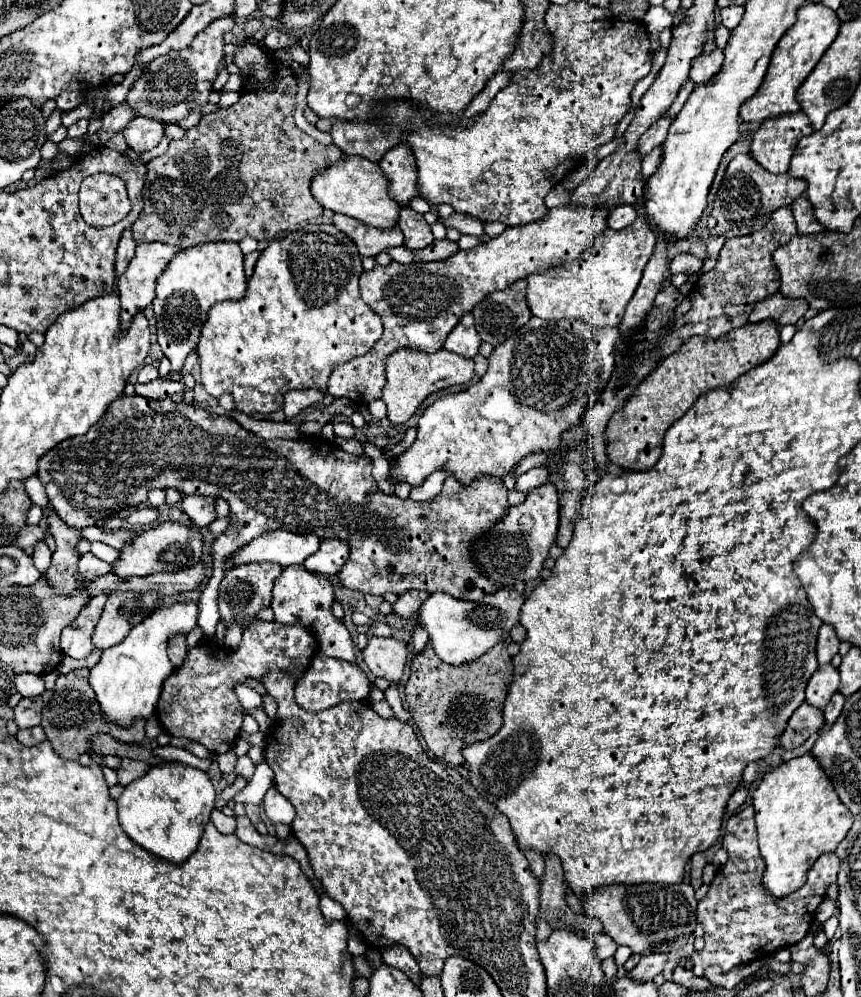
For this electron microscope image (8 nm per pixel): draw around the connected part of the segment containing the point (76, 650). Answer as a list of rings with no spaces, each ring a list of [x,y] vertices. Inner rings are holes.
[[[105,594],[95,596],[79,612],[79,616],[63,630],[63,634],[61,634],[61,650],[63,650],[63,654],[79,660],[79,658],[87,658],[93,652],[95,646],[91,642],[91,636],[93,636],[93,630],[95,630],[95,626],[99,622],[105,600],[107,600]]]

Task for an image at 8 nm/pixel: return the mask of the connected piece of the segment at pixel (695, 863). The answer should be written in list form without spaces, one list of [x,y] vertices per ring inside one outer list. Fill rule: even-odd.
[[[701,852],[691,858],[691,886],[693,888],[699,888],[703,884],[701,882],[701,872],[705,868],[705,864],[707,864],[707,860],[705,860],[705,854],[701,854]]]

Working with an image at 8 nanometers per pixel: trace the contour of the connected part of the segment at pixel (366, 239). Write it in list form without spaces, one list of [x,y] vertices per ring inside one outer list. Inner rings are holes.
[[[333,214],[331,222],[333,222],[333,226],[337,226],[341,232],[345,232],[355,242],[361,256],[377,256],[379,252],[401,246],[401,242],[403,242],[399,226],[395,226],[391,230],[373,228],[373,226],[363,224],[345,214]]]

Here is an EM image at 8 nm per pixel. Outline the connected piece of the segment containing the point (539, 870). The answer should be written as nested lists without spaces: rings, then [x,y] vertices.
[[[525,848],[523,852],[525,852],[525,856],[527,856],[529,864],[531,864],[531,870],[533,870],[533,874],[535,874],[537,878],[541,878],[541,876],[543,876],[543,868],[545,868],[545,862],[543,862],[543,856],[541,856],[539,852],[531,850],[531,848]]]

